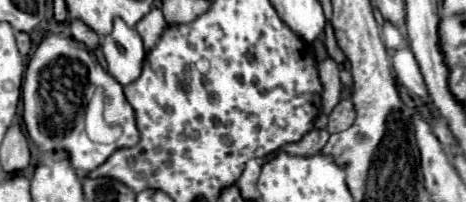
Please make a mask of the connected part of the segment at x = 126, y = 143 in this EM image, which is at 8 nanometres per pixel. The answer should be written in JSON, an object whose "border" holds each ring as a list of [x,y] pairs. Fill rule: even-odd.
{"border":[[[49,34],[43,38],[39,48],[29,60],[25,80],[23,80],[23,124],[29,134],[29,138],[41,146],[45,152],[53,150],[67,150],[71,156],[71,166],[75,170],[95,170],[105,160],[117,152],[119,148],[131,148],[139,142],[139,128],[135,124],[135,110],[125,100],[123,86],[103,70],[97,56],[77,40],[65,36],[65,34]],[[103,86],[105,94],[111,98],[107,106],[107,114],[111,120],[121,122],[123,134],[113,144],[97,144],[87,138],[85,134],[85,108],[91,100],[93,92]]]}

